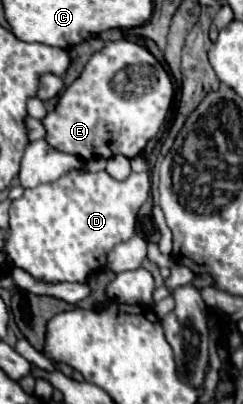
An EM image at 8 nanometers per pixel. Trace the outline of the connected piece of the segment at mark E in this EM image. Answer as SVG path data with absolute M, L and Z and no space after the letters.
M120 39L106 43L100 51L92 55L82 75L60 95L56 111L48 113L42 119L42 123L48 131L46 137L50 145L54 145L60 151L80 155L82 159L94 159L94 157L110 159L114 155L124 155L132 159L158 133L162 121L165 121L173 104L174 95L170 75L162 67L162 63L146 47Z

